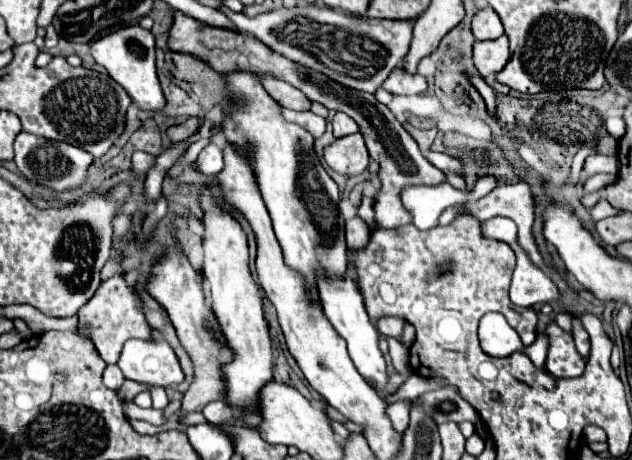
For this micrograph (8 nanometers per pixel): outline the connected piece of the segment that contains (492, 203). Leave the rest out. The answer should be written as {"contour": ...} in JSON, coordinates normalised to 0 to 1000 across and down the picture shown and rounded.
{"contour":[[[821,393],[815,402],[790,402],[783,407],[774,424],[767,424],[764,433],[758,437],[739,437],[739,441],[726,441],[726,446],[717,446],[717,450],[707,450],[698,472],[695,472],[695,489],[710,489],[710,480],[717,480],[717,472],[723,463],[742,463],[745,472],[758,472],[758,480],[767,480],[767,476],[777,476],[783,467],[796,467],[796,472],[805,472],[818,485],[818,528],[824,533],[824,541],[831,541],[831,550],[837,550],[837,563],[850,576],[850,580],[859,580],[859,554],[847,528],[847,515],[843,515],[843,476],[847,476],[847,428],[843,428],[843,415],[840,415],[840,402],[834,393]]]}

